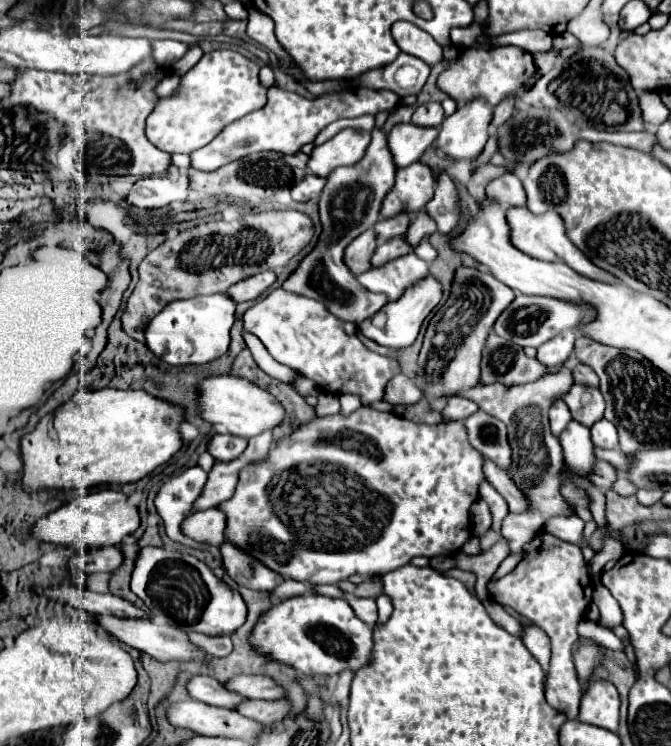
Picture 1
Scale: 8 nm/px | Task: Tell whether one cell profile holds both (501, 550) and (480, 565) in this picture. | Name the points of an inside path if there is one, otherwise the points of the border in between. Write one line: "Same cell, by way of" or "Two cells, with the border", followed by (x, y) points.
Same cell, by way of (493, 563)

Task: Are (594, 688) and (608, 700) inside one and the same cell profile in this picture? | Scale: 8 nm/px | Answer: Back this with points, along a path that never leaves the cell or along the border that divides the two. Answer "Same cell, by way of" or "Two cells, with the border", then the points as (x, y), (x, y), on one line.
Same cell, by way of (603, 691)

